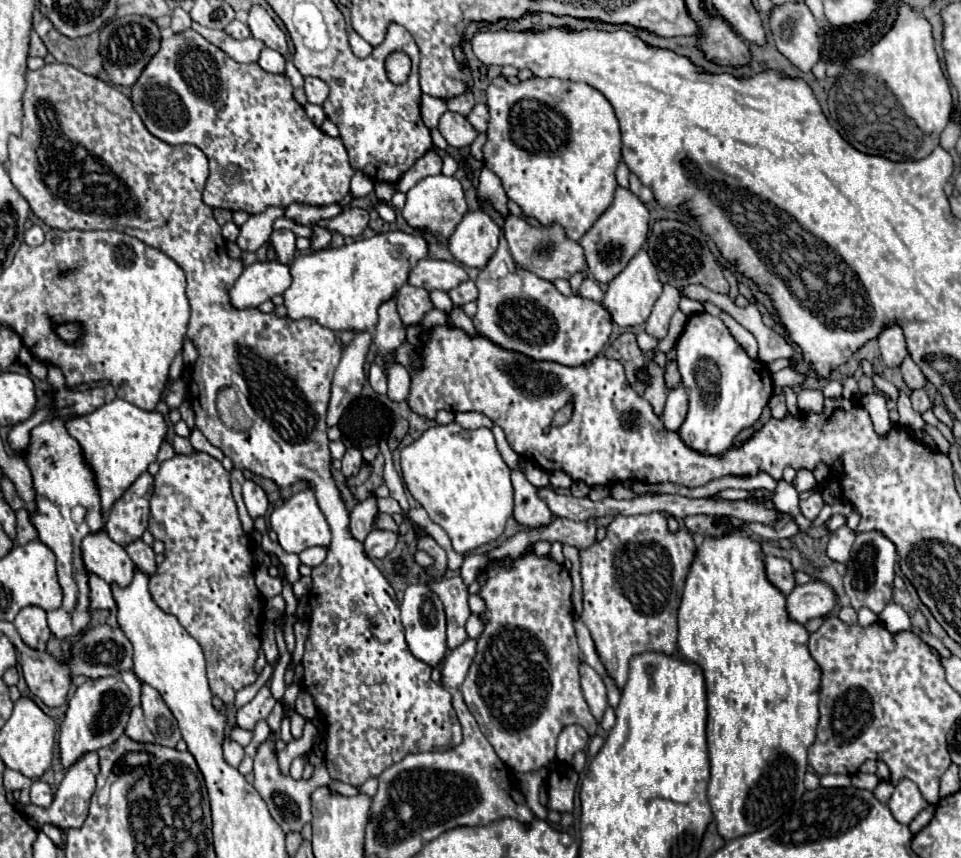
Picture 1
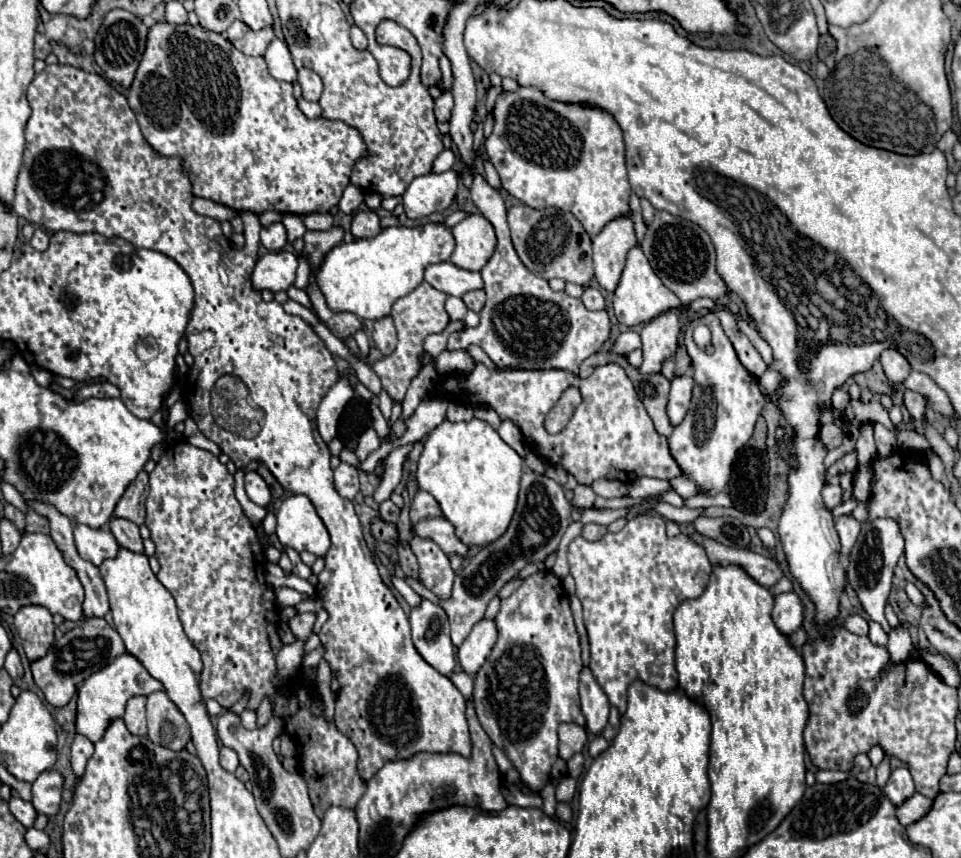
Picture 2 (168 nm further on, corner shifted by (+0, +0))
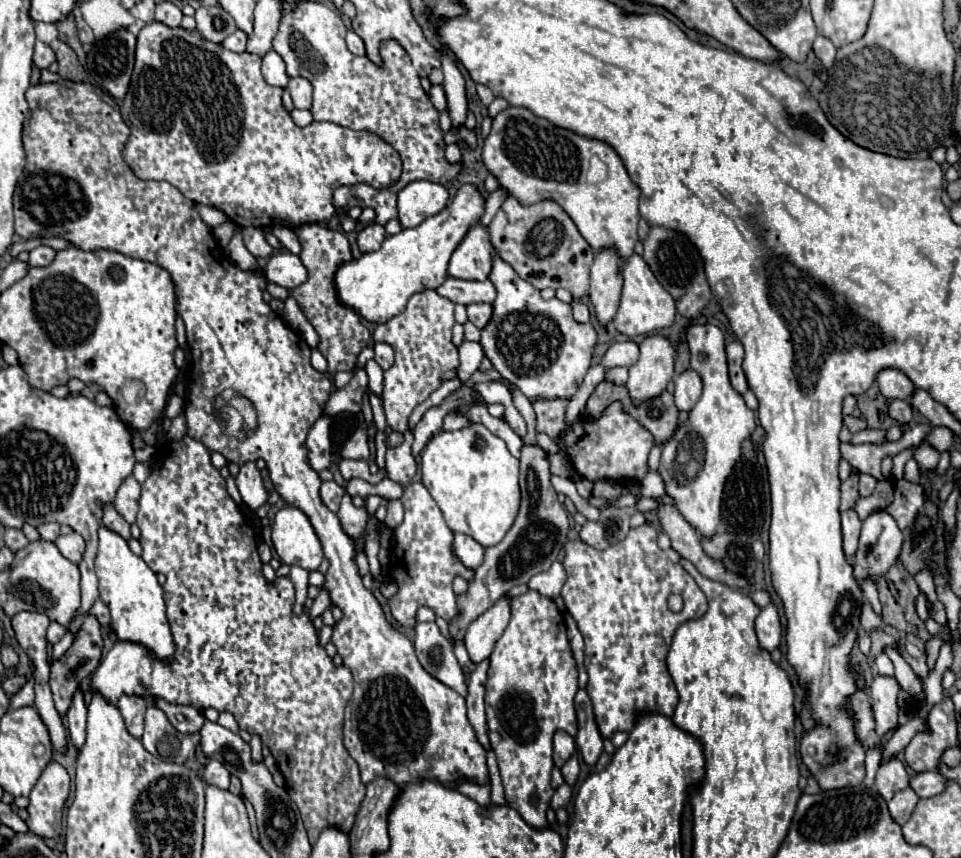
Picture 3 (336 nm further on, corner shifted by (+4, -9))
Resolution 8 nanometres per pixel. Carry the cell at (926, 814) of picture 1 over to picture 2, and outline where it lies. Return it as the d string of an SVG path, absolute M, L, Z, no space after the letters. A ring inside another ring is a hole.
M915 792L911 798L903 800L903 804L897 806L897 820L899 820L903 826L907 826L907 824L923 818L923 816L929 812L931 804L933 804L931 798Z

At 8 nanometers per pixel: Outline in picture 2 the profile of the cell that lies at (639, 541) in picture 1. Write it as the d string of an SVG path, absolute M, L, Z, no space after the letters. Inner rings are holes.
M637 514L633 518L629 518L627 526L621 530L621 532L607 532L601 540L597 542L589 542L581 536L577 536L571 544L569 544L569 566L571 566L571 576L575 578L575 584L577 584L577 598L581 600L583 604L583 618L585 618L585 628L589 632L589 644L591 644L591 672L597 680L597 684L603 688L603 692L607 694L609 698L609 704L615 706L619 710L619 714L625 712L627 708L627 688L629 684L633 684L635 680L641 680L657 690L663 690L663 692L669 692L669 690L675 690L677 688L677 670L675 670L675 632L673 632L673 614L677 610L677 606L683 602L683 600L691 600L695 596L701 596L703 594L703 588L707 588L707 580L711 576L711 562L705 554L705 550L695 544L689 536L685 534L679 534L675 538L667 538L665 534L665 520L659 516L659 514Z

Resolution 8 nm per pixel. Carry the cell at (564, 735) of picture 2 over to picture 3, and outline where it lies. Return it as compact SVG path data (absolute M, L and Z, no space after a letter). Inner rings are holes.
M557 731L553 736L553 761L556 767L563 767L563 763L575 753L575 741L569 733Z

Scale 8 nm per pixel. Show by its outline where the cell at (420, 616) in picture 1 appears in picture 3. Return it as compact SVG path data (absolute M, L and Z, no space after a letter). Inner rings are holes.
M417 623L415 625L415 653L423 669L455 689L459 695L467 693L465 675L461 665L453 655L451 643L441 635L437 623Z

